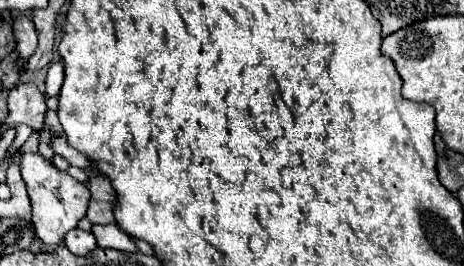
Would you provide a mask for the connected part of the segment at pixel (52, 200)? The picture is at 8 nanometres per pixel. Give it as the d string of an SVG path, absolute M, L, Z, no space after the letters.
M24 154L22 158L22 178L28 186L28 194L32 200L32 220L36 224L38 238L48 246L56 248L64 242L64 236L78 226L78 222L86 216L90 192L86 184L76 182L70 174L56 170L54 164L46 162L40 154Z

